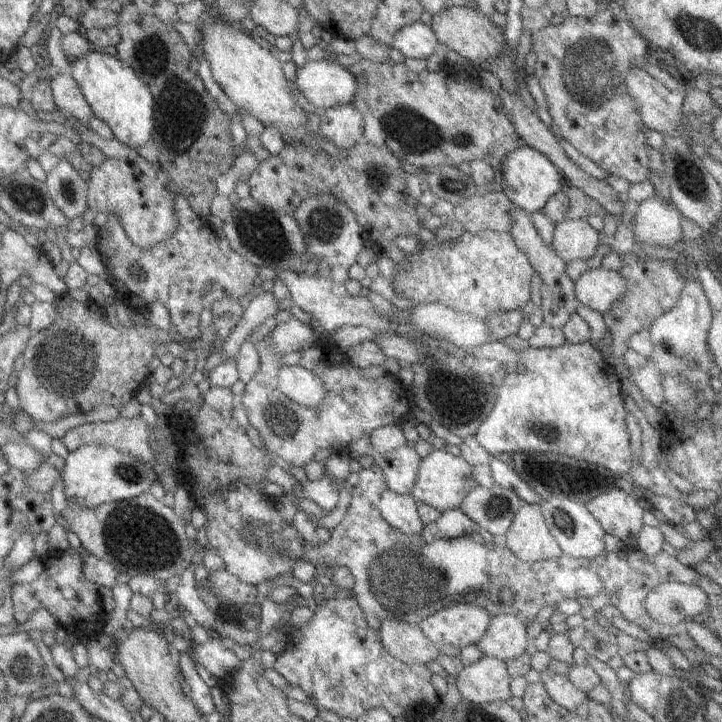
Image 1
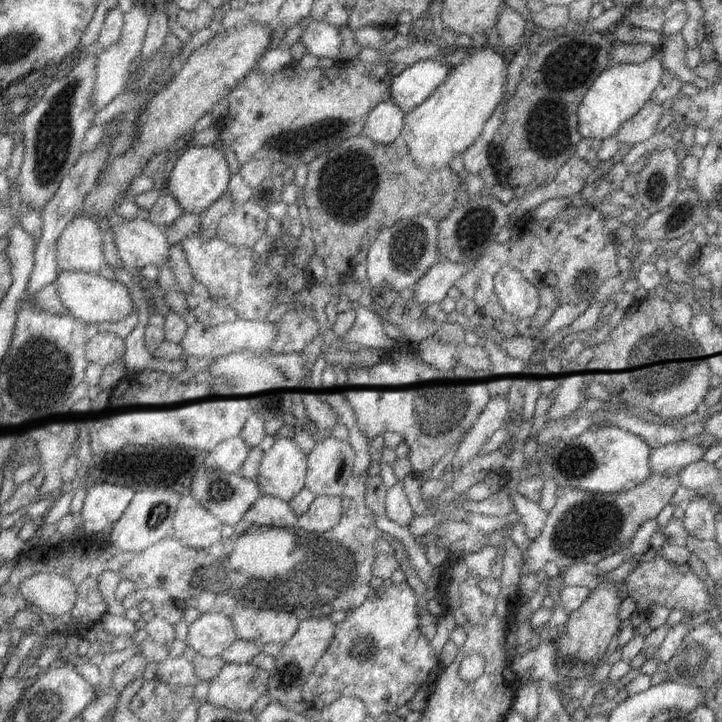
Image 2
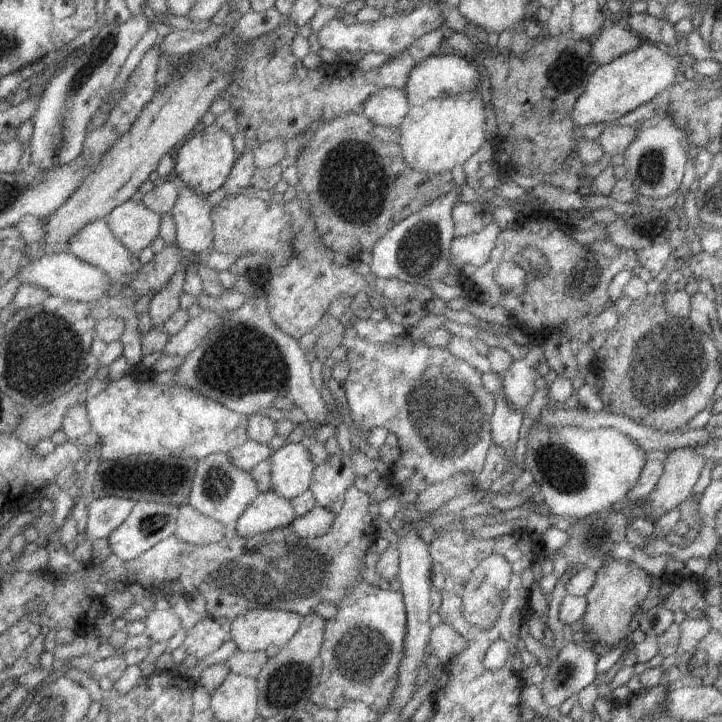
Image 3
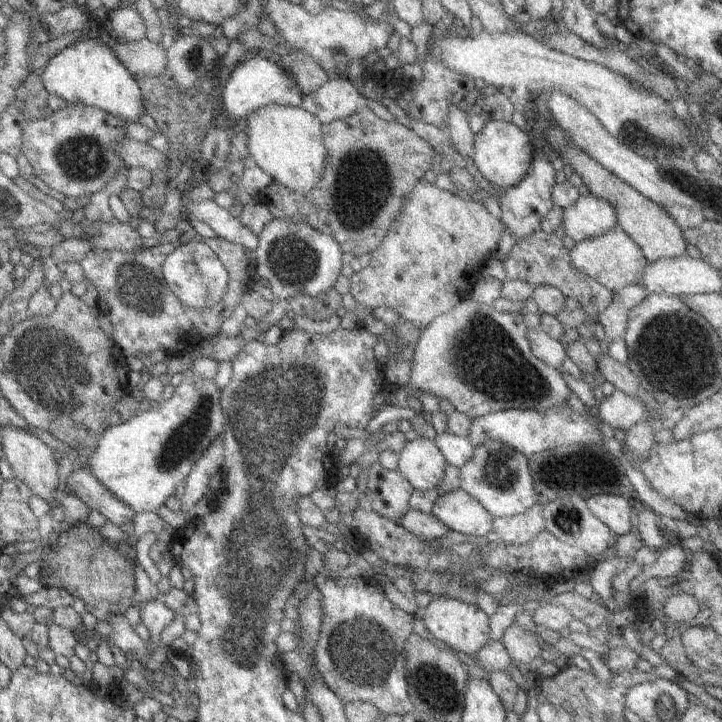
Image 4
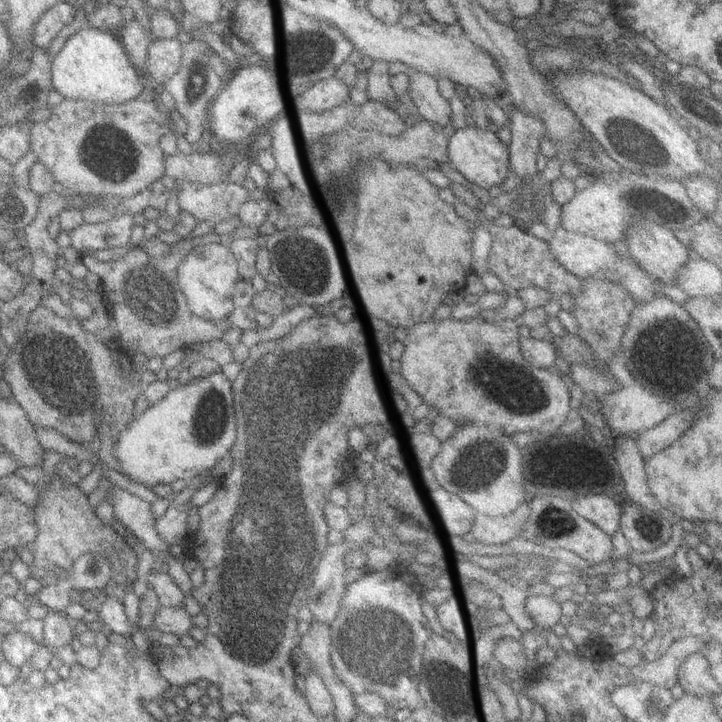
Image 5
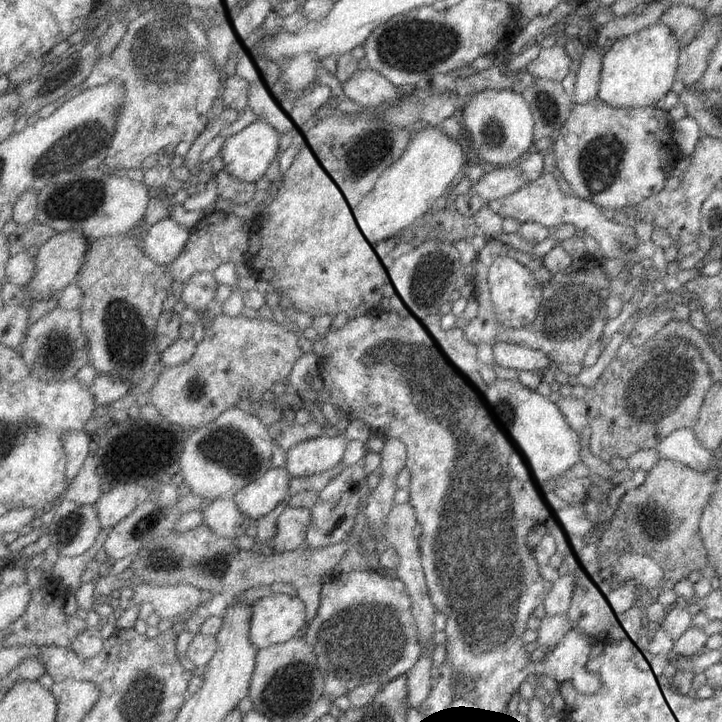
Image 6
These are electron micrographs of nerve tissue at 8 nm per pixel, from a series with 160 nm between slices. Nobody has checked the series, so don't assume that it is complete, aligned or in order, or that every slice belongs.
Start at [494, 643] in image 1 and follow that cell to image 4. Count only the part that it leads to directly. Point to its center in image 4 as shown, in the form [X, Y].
[521, 646]

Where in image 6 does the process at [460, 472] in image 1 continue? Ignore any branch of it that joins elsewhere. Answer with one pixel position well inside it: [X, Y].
[317, 456]

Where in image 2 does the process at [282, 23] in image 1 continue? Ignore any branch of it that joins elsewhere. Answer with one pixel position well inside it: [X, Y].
[474, 9]

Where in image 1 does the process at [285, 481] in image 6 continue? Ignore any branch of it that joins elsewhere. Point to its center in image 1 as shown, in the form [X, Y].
[453, 524]

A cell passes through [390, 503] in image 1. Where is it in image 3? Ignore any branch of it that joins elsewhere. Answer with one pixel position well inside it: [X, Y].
[318, 522]

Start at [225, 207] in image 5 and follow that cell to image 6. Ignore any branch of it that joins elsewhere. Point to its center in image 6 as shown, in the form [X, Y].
[541, 201]

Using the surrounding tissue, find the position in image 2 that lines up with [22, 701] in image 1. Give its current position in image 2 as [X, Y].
[698, 695]

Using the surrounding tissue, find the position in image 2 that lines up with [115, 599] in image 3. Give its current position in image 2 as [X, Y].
[114, 592]

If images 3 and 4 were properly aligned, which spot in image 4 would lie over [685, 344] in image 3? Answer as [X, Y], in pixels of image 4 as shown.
[36, 344]

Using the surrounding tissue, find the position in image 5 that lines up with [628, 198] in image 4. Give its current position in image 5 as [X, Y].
[623, 199]

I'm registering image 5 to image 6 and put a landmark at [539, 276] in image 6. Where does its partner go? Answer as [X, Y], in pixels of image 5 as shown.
[186, 269]

